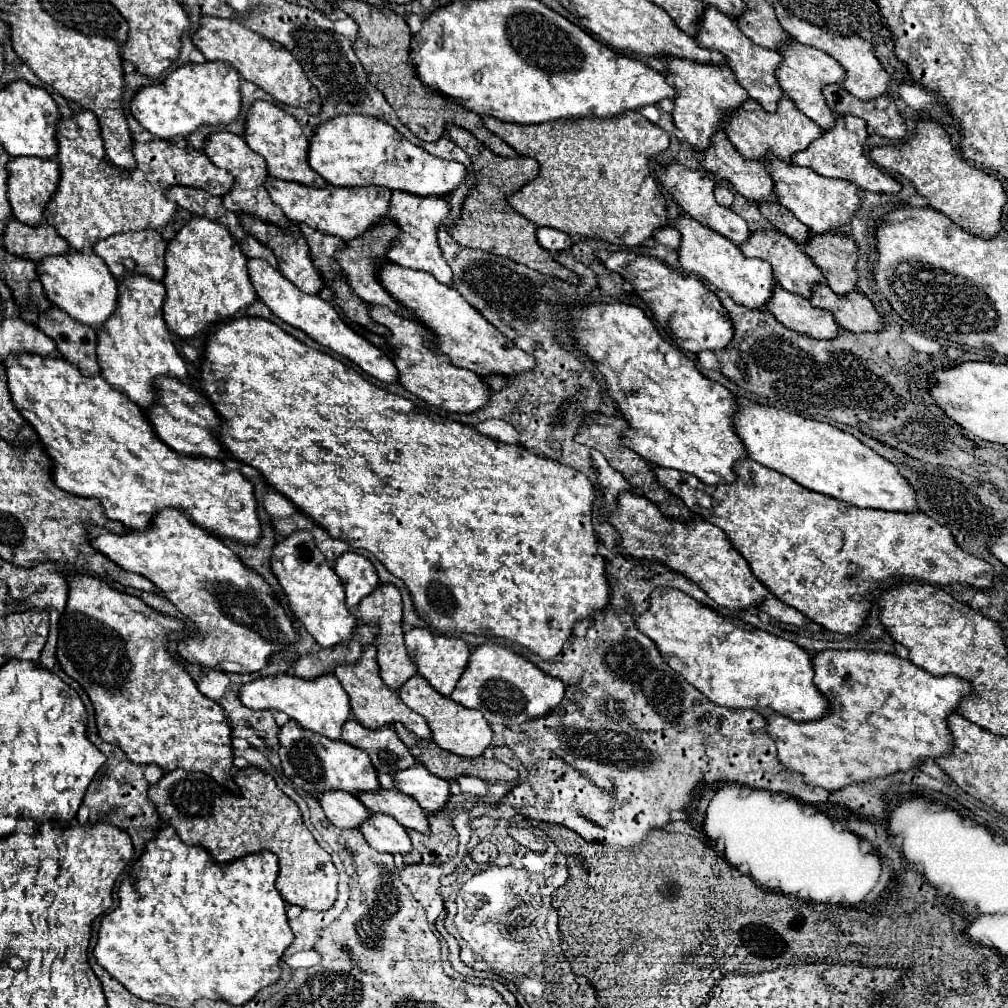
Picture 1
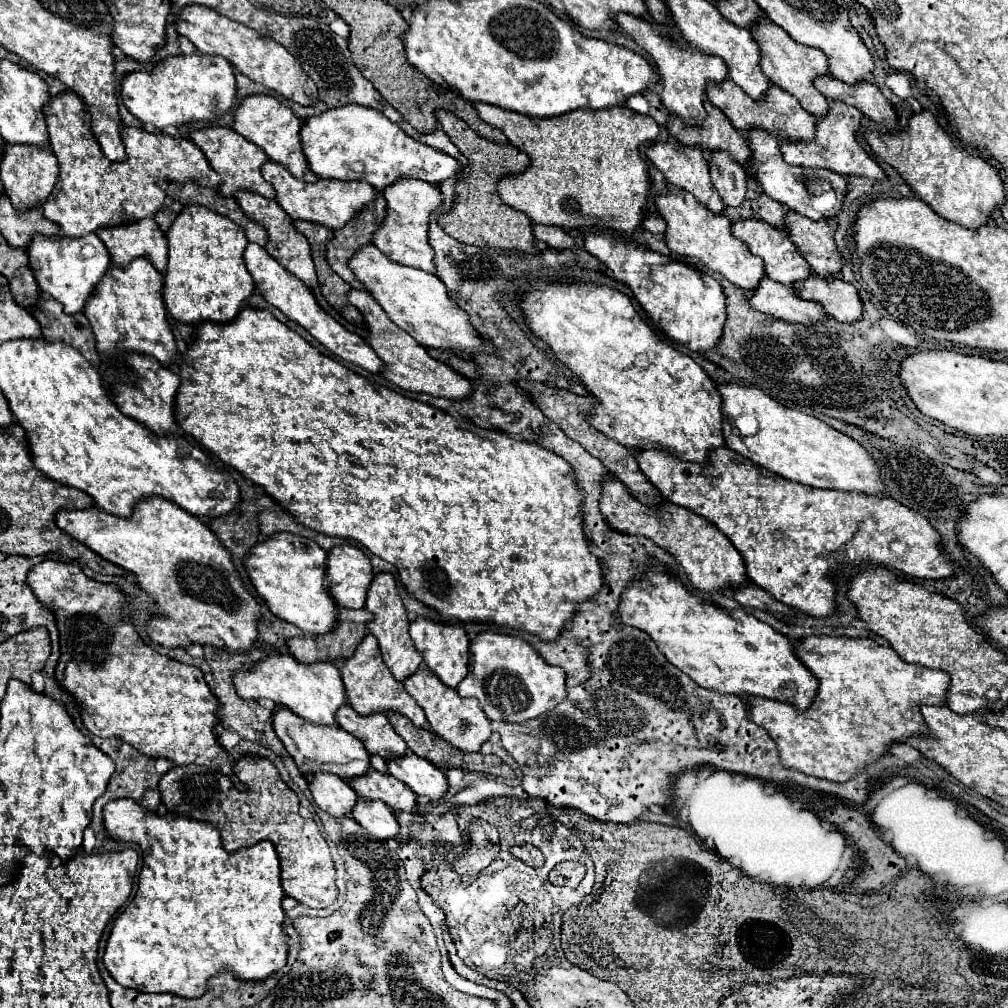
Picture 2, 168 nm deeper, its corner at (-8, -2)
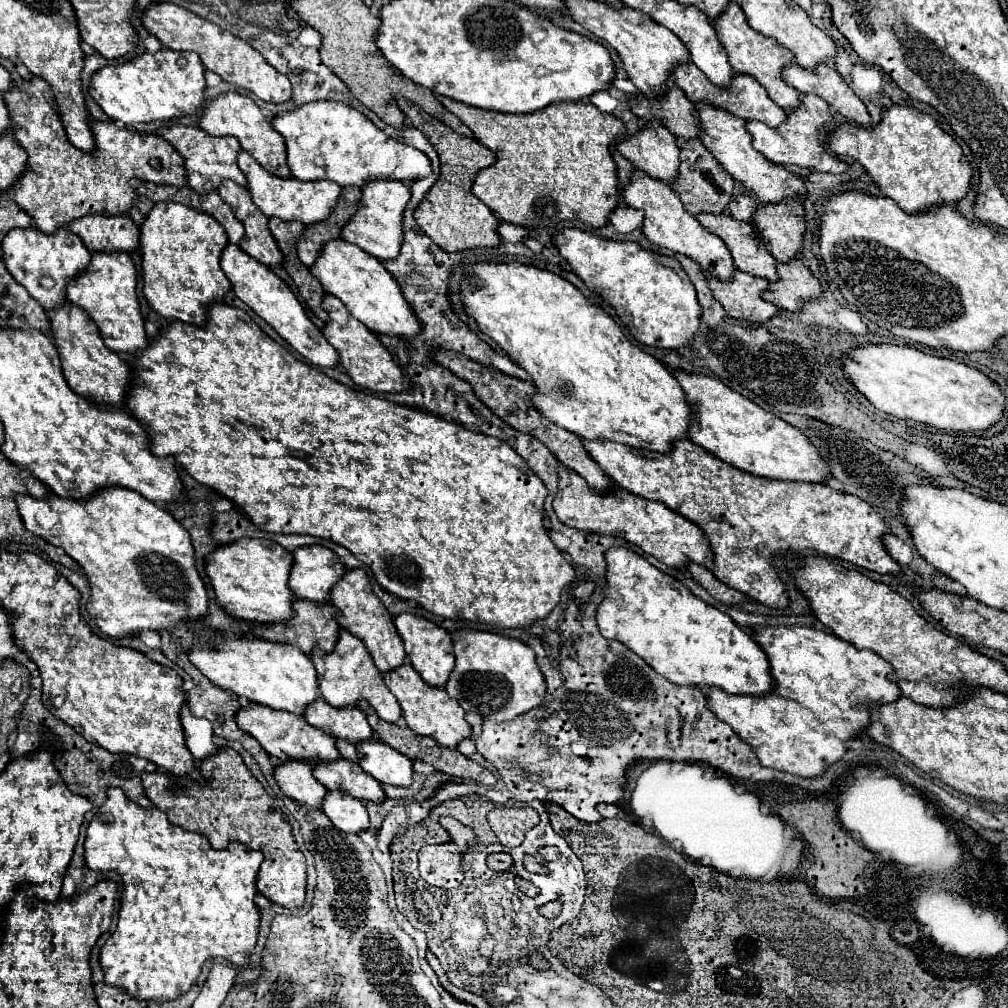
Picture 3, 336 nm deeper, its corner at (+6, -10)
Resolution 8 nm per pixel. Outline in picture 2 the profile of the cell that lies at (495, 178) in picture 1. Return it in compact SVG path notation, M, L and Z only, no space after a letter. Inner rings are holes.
M442 109L436 111L436 121L444 129L444 133L450 137L450 141L458 147L458 151L468 157L468 167L462 169L460 181L456 179L456 197L454 197L452 209L438 215L438 225L450 237L466 245L538 253L538 249L534 247L530 219L522 211L516 211L508 207L504 201L500 201L498 191L496 191L496 183L500 177L524 171L524 167L528 165L528 155L518 151L514 145L500 145L500 143L492 143L480 137L450 111L442 111Z

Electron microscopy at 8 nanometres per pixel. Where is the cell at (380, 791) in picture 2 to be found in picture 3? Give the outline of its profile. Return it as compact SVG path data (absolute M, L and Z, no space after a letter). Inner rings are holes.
M338 759L334 761L334 765L322 765L322 769L314 769L314 777L328 791L344 791L360 801L372 801L372 803L386 801L382 785L352 761Z

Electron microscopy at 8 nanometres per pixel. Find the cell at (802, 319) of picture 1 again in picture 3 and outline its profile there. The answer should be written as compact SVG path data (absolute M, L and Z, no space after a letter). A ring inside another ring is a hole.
M736 271L734 279L722 283L714 277L708 279L708 285L716 297L724 305L730 317L746 319L752 323L764 323L780 313L778 307L764 301L762 295L768 289L768 281L762 277L752 277L744 271Z

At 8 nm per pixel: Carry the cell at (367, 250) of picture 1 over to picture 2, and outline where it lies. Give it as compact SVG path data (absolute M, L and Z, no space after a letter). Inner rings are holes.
M378 191L376 199L366 205L348 225L334 231L332 241L326 245L326 261L346 283L350 283L354 289L362 289L360 281L356 281L354 273L348 267L348 259L362 247L372 243L372 233L380 227L380 223L386 217L386 199Z

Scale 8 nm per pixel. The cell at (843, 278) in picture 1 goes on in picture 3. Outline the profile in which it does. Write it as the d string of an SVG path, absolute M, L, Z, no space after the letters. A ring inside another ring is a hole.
M782 201L778 205L760 205L754 215L754 225L780 263L798 259L806 233L804 207L800 203Z

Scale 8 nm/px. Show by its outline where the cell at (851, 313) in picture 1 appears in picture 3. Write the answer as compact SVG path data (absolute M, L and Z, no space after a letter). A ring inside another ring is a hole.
M794 259L792 263L778 263L776 269L780 281L770 283L768 293L764 293L766 301L786 311L800 311L802 303L806 303L808 299L822 297L824 289L820 281L800 259Z

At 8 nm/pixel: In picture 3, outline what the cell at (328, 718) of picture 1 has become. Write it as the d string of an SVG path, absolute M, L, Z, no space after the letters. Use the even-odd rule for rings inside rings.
M226 639L218 647L192 647L190 661L216 687L238 697L248 697L252 703L294 713L296 717L304 717L306 709L320 697L314 663L308 655L290 645L274 645L262 639Z

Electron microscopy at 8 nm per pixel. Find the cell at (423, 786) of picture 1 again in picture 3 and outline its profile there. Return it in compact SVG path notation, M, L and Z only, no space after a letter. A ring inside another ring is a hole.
M366 741L366 745L358 745L360 761L358 765L372 775L376 781L394 787L410 787L412 785L412 761L388 747L382 741Z

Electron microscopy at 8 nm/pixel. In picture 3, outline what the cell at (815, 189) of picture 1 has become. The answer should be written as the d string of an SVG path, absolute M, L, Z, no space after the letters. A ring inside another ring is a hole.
M700 103L698 105L700 113L700 125L702 125L702 143L706 149L718 159L718 163L736 179L744 185L746 191L752 193L752 197L758 203L780 203L784 199L794 199L794 201L804 201L806 199L806 177L790 173L782 165L774 165L772 161L764 159L754 147L752 147L752 135L746 131L746 121L736 119L730 113L716 109L712 105Z

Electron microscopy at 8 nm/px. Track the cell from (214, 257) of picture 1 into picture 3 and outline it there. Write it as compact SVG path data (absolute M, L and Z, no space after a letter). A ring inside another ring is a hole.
M156 203L154 209L148 213L146 221L140 227L140 253L142 253L142 273L144 273L144 295L150 307L170 321L184 321L190 325L206 325L208 307L218 299L224 297L232 283L220 269L220 255L228 245L228 237L214 221L214 217L190 209L182 203Z

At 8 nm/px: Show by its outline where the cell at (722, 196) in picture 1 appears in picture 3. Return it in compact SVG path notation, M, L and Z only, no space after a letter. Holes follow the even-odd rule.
M692 139L690 143L686 141L680 151L680 175L678 181L674 183L674 191L684 203L686 211L692 215L698 213L724 213L728 201L732 199L732 189L734 189L734 179L722 169L722 165L714 159L714 155L702 145L700 139Z

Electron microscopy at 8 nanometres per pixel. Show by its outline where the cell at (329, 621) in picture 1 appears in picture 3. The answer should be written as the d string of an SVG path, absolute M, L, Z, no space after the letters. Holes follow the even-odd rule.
M238 539L218 547L206 557L206 573L216 591L218 603L228 615L258 623L284 623L294 617L296 595L288 587L294 555L270 539Z

